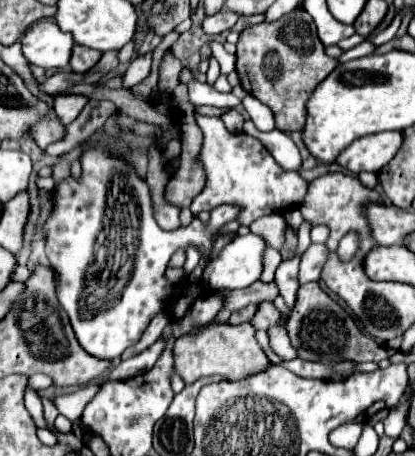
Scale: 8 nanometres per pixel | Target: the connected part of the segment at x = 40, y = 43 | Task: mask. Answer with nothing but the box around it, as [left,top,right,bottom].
[20,19,74,69]

